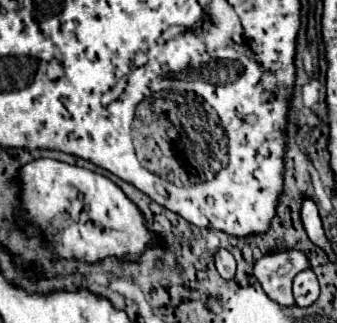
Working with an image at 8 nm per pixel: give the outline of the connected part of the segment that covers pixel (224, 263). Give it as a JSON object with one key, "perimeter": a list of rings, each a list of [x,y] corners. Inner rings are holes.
{"perimeter":[[[220,249],[214,255],[214,259],[216,259],[216,269],[218,269],[218,273],[222,277],[234,277],[234,273],[236,273],[236,261],[234,261],[234,257],[232,257],[230,251]]]}

